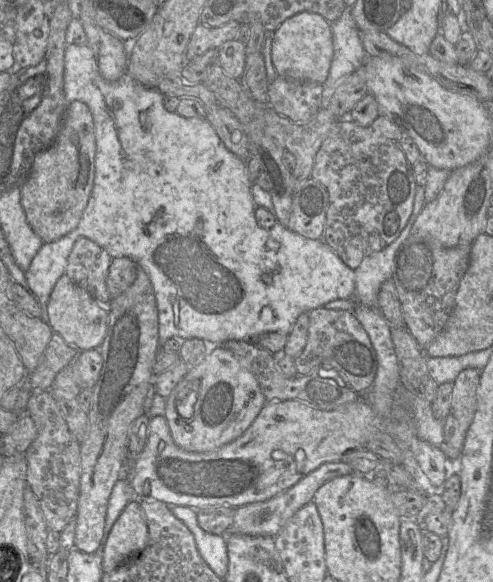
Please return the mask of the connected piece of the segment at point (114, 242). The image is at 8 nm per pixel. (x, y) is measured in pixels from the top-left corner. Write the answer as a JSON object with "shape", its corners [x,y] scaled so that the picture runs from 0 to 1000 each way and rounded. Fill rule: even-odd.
{"shape":[[[140,76],[140,81],[156,82],[148,84],[156,89],[148,93],[148,98],[138,98],[130,139],[130,167],[136,179],[148,174],[162,174],[172,177],[185,191],[195,239],[193,304],[178,351],[158,388],[120,412],[87,419],[51,467],[59,500],[71,509],[81,524],[95,524],[116,483],[132,471],[138,443],[150,419],[160,409],[170,407],[211,428],[229,445],[264,443],[298,469],[310,491],[320,529],[323,593],[327,598],[347,581],[367,581],[371,584],[404,581],[412,586],[450,593],[465,584],[515,586],[521,579],[546,570],[584,576],[609,540],[629,536],[677,515],[682,515],[682,521],[663,522],[665,531],[694,531],[716,536],[724,522],[765,526],[769,495],[781,481],[795,478],[801,438],[817,418],[815,412],[801,411],[787,423],[740,442],[718,466],[653,411],[639,412],[615,407],[574,388],[564,380],[548,393],[527,390],[519,381],[519,356],[538,356],[556,366],[550,335],[533,326],[527,318],[519,314],[511,318],[505,313],[499,296],[499,275],[481,270],[458,254],[420,204],[375,203],[357,192],[345,194],[337,191],[331,180],[333,163],[327,158],[314,151],[300,151],[282,144],[260,127],[252,127],[249,132],[235,139],[213,137],[201,124],[193,89],[178,76]],[[714,481],[720,485],[718,514],[684,514],[692,500],[702,500],[706,491],[714,491]]]}

